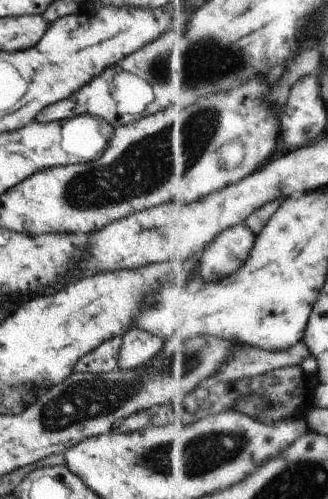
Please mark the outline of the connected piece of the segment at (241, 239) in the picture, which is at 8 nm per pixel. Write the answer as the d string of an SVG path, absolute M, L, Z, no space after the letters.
M246 225L226 229L203 250L197 275L206 282L233 275L249 259L256 239L257 235Z

